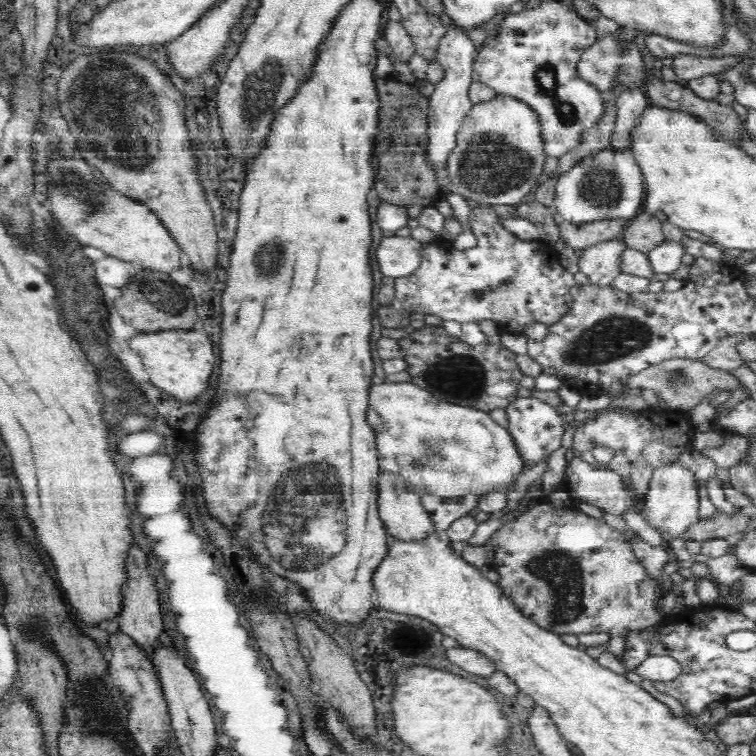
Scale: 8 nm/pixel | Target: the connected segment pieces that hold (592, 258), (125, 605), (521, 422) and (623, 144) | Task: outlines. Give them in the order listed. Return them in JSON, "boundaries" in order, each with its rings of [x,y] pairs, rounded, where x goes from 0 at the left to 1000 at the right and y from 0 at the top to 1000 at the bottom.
{"boundaries":[[[[824,320],[799,321],[778,328],[766,343],[766,358],[778,368],[778,376],[792,382],[804,381],[821,361],[817,354],[817,340],[825,333]]],[[[172,716],[163,738],[163,769],[157,778],[160,798],[152,817],[157,823],[157,831],[175,841],[187,856],[198,861],[206,852],[209,841],[216,839],[216,827],[212,813],[212,798],[209,798],[209,782],[204,778],[204,767],[196,758],[193,734],[177,716]]],[[[706,522],[685,525],[669,540],[673,565],[685,586],[685,594],[696,603],[701,614],[712,612],[733,597],[739,595],[746,577],[746,550],[733,537],[725,534]]],[[[833,119],[816,127],[812,135],[815,156],[800,200],[807,205],[828,205],[839,193],[839,175],[849,164],[849,153],[857,142],[854,120]]]]}

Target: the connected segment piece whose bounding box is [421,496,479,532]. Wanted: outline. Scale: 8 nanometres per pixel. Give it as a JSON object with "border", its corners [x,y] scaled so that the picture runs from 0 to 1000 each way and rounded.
{"border":[[[557,657],[558,667],[569,679],[574,694],[587,704],[608,685],[622,684],[632,675],[632,657],[611,659],[608,664],[590,664],[579,657]]]}

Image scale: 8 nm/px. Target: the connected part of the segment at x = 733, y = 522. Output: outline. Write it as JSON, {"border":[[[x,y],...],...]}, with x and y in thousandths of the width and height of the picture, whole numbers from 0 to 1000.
{"border":[[[951,676],[938,688],[926,688],[922,694],[901,704],[898,708],[881,709],[881,720],[889,720],[889,714],[899,712],[902,717],[922,717],[929,720],[934,714],[955,713],[978,704],[985,704],[989,697],[989,676],[981,676],[971,683],[962,683]]]}

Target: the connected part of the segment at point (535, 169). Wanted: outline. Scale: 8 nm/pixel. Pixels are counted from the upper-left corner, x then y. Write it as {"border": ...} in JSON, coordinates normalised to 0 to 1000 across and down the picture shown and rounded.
{"border":[[[656,123],[651,130],[627,136],[611,160],[603,196],[591,218],[593,235],[599,245],[598,255],[640,272],[689,270],[693,259],[712,249],[713,234],[720,229],[725,205],[717,180],[714,149],[689,130]]]}

